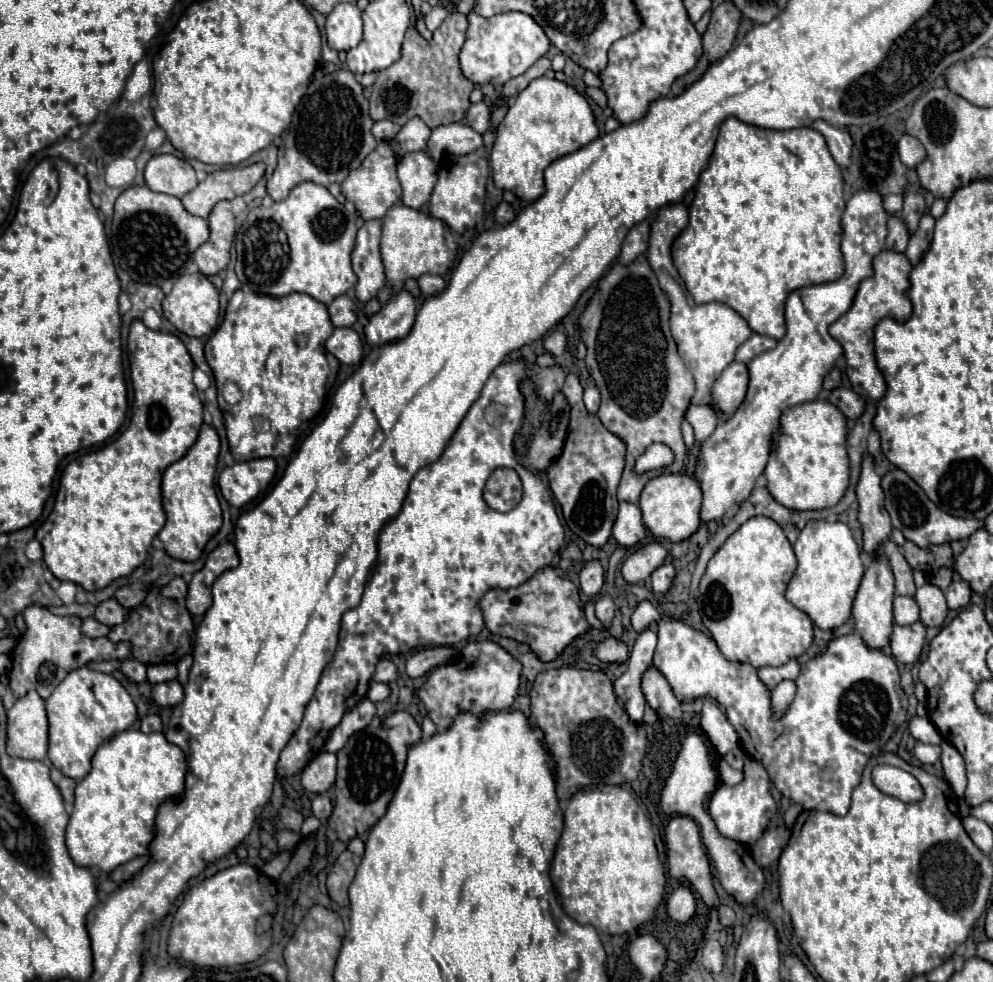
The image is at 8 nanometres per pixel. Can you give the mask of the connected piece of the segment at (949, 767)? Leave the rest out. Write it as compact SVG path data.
M943 741L941 748L941 764L944 778L948 780L948 784L950 784L952 790L956 792L956 796L962 798L962 796L964 796L964 788L966 788L964 758L960 756L960 752L956 752L956 748L952 748L950 742Z

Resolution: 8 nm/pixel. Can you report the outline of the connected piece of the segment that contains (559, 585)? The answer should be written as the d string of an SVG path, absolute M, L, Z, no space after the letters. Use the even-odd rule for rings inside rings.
M552 566L538 570L530 580L516 588L488 590L478 606L482 610L484 624L492 634L530 644L530 650L542 662L556 660L568 644L590 630L578 586L572 580L558 576Z

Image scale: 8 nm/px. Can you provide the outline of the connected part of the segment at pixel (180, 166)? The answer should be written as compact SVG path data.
M156 154L148 160L144 170L146 186L154 192L170 194L182 198L186 192L194 190L198 180L194 168L172 154Z

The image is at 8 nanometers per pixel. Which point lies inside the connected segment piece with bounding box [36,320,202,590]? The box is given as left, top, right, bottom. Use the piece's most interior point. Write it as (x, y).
(108, 509)

